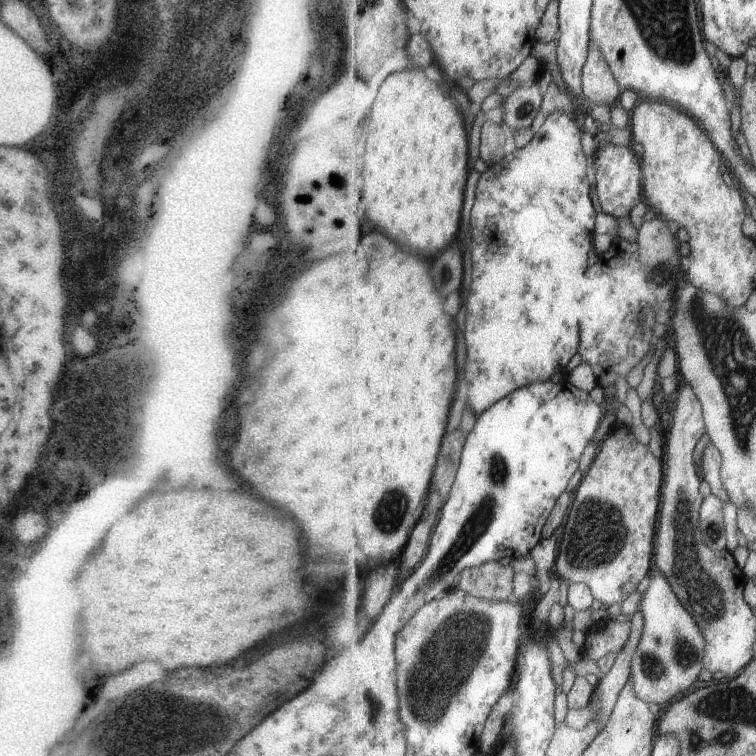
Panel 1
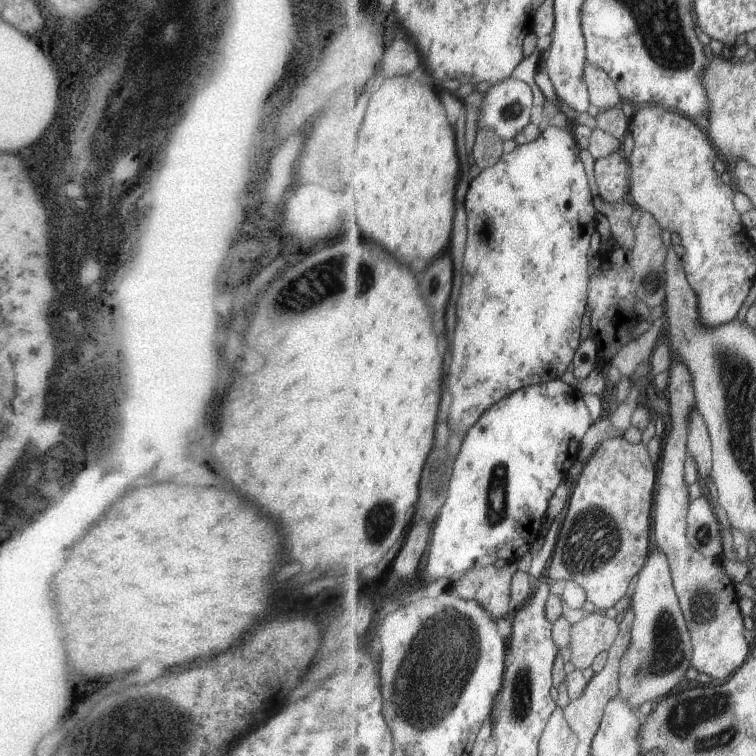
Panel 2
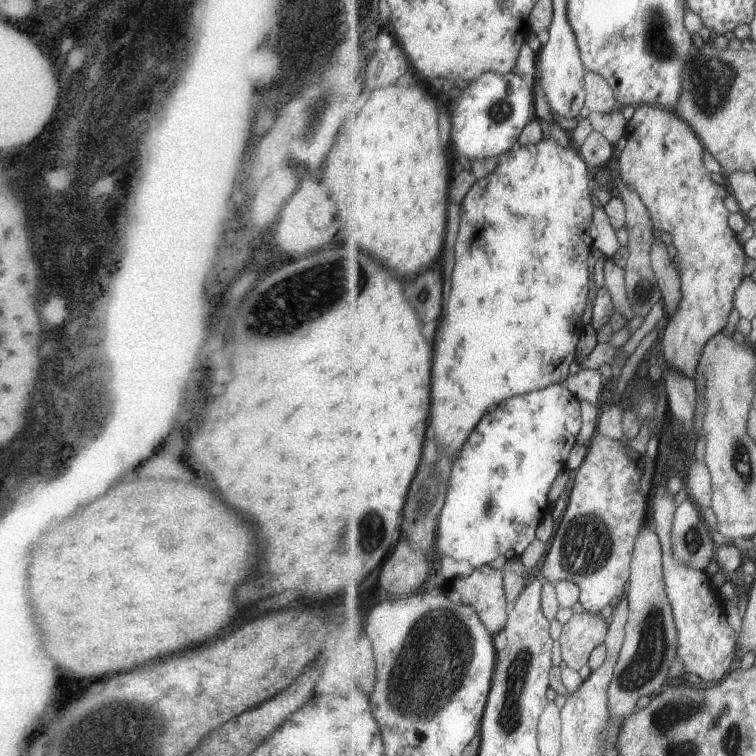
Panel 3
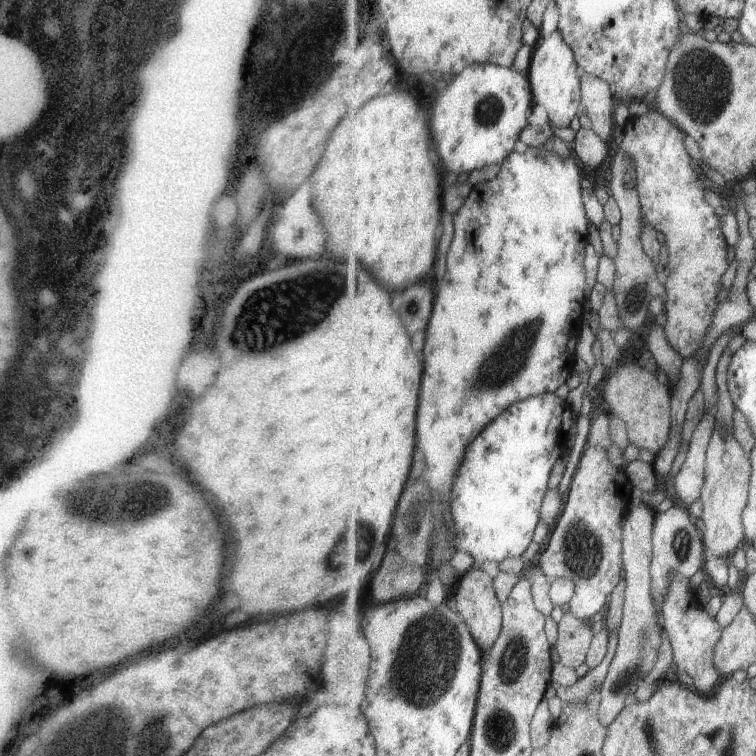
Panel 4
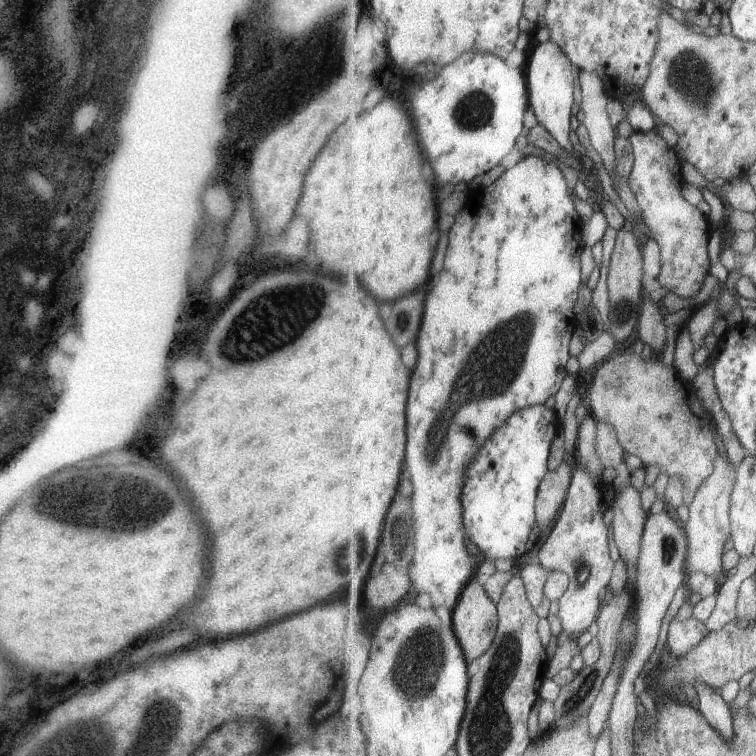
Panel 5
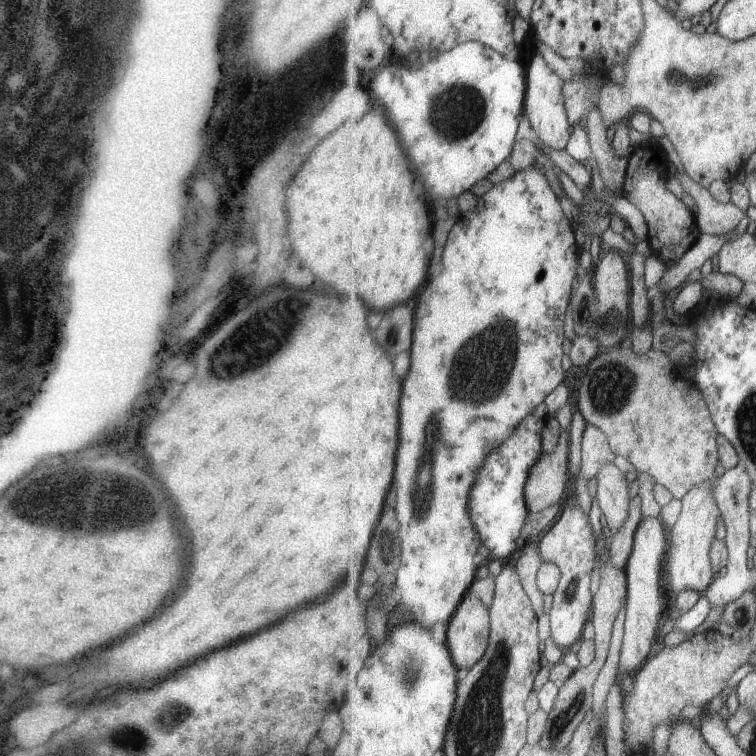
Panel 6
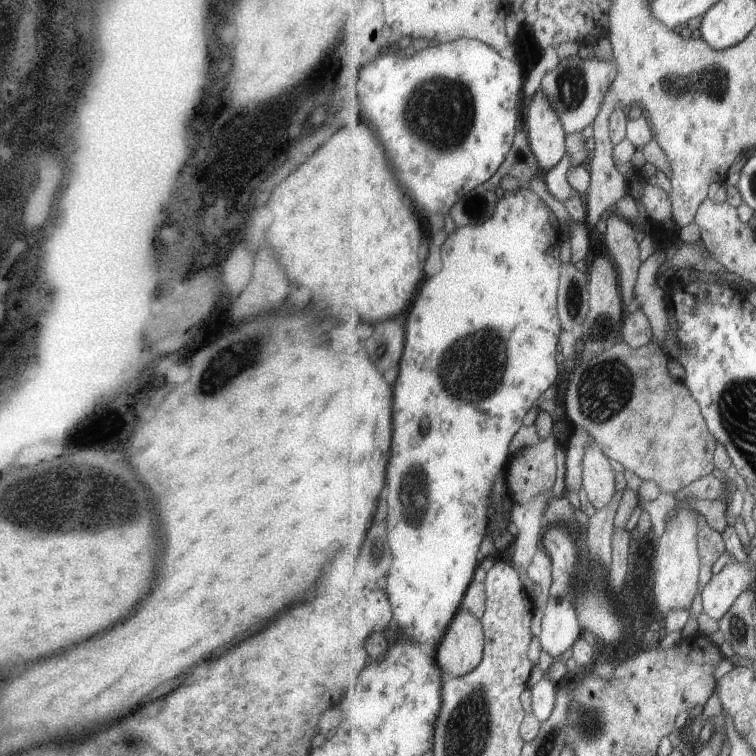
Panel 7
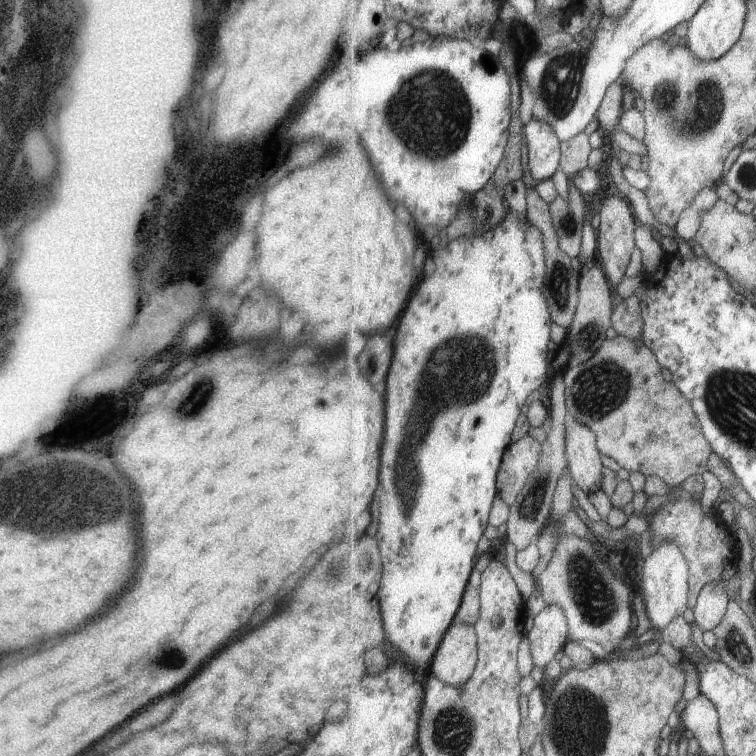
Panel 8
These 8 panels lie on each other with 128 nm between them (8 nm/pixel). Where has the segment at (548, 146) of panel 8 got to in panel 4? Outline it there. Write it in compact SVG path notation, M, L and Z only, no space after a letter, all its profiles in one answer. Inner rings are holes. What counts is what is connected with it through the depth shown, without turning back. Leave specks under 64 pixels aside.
M559 28L547 39L539 40L527 76L534 94L534 103L546 110L549 124L556 128L567 129L571 120L577 116L577 110L582 109L581 75L575 54L565 43Z

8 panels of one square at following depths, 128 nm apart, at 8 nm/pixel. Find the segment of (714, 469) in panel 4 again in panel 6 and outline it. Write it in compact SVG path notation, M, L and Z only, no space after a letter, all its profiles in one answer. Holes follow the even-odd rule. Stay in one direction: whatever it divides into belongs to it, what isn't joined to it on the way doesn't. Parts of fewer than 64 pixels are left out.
M718 476L711 481L697 484L683 499L682 512L677 523L671 528L671 535L668 540L668 549L665 556L665 578L667 579L668 593L672 599L684 591L696 591L705 594L711 582L716 578L710 562L710 547L715 539L715 526L717 516L722 515L718 502L714 498L714 483Z

